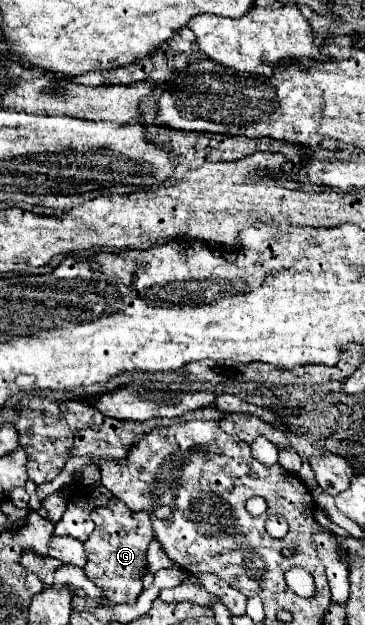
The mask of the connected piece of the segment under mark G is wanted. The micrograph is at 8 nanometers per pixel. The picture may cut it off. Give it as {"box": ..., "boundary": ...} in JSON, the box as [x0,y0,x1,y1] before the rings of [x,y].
{"box":[84,499,154,605],"boundary":[[[120,499],[108,501],[106,507],[96,507],[90,513],[96,523],[92,535],[84,543],[88,565],[84,567],[88,579],[100,587],[112,603],[134,605],[142,593],[142,577],[146,573],[146,553],[154,539],[148,513],[130,511]]]}

